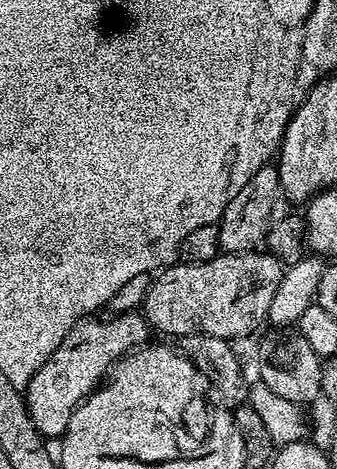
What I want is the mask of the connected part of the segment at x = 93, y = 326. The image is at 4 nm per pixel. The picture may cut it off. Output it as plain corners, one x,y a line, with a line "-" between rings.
140,313
113,314
108,320
85,317
66,333
62,345
50,353
46,365
34,373
26,388
28,412
34,425
45,437
63,436
74,409
96,390
112,368
128,354
149,342
150,328

